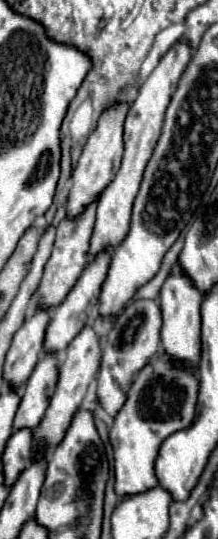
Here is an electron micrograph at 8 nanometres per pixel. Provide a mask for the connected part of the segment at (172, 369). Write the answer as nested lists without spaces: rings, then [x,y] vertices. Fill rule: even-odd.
[[[165,350],[131,382],[127,400],[109,428],[109,440],[115,452],[115,492],[119,496],[139,494],[157,486],[155,458],[161,442],[177,430],[185,430],[195,420],[195,404],[199,394],[197,368],[175,362]]]

